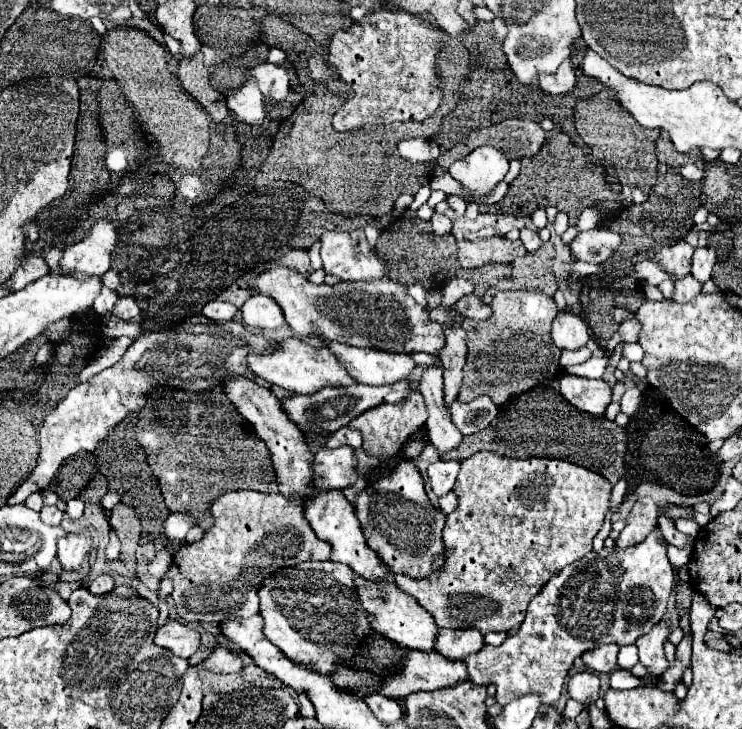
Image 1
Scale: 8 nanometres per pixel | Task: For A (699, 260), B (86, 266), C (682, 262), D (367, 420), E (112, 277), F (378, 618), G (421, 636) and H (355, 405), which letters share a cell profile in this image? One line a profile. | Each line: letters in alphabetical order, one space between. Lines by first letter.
A
B
C
D
E
F G
H

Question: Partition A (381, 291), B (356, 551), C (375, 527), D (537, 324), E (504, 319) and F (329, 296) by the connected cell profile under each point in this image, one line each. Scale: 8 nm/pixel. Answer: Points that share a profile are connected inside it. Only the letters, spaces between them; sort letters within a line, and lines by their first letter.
A F
B
C
D E

